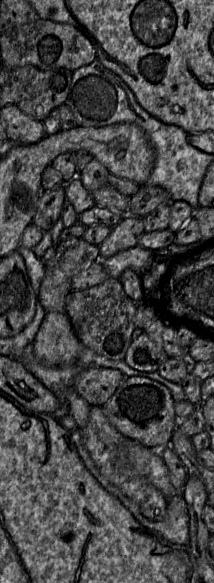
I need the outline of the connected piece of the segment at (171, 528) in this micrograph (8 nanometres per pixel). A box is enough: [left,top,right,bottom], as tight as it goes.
[97,477,189,547]

